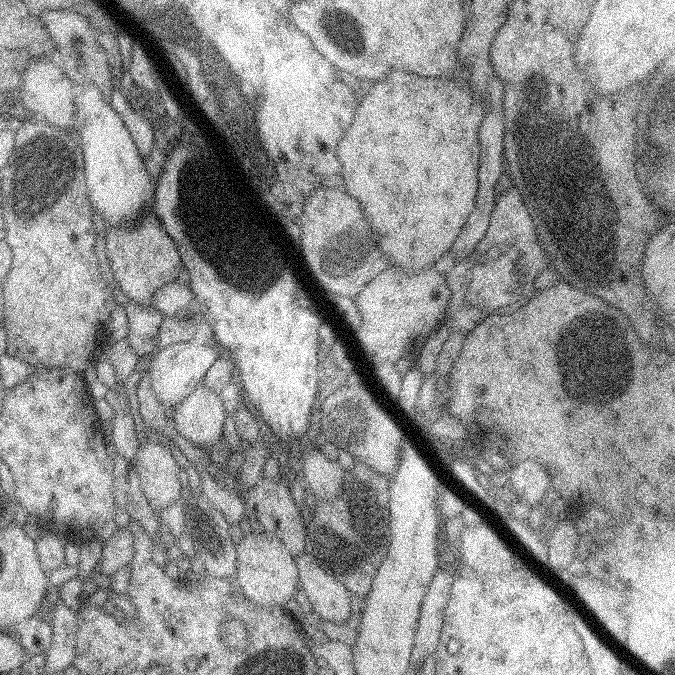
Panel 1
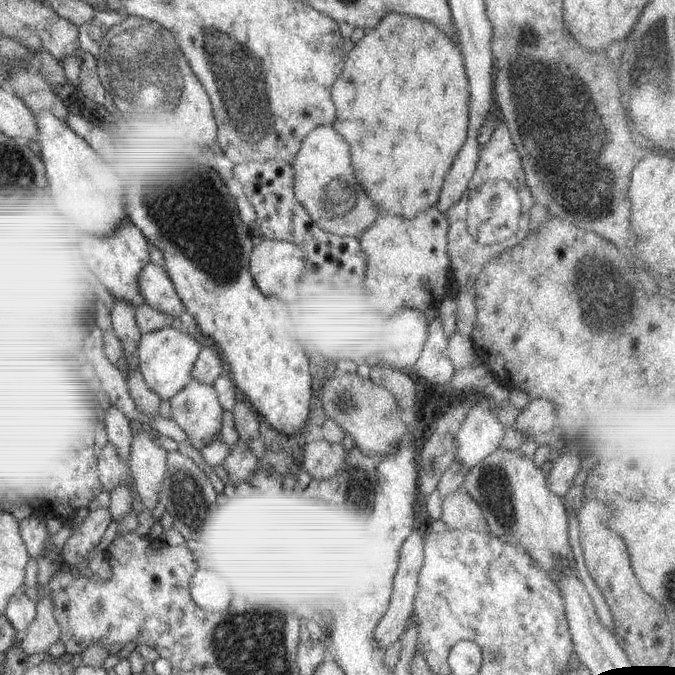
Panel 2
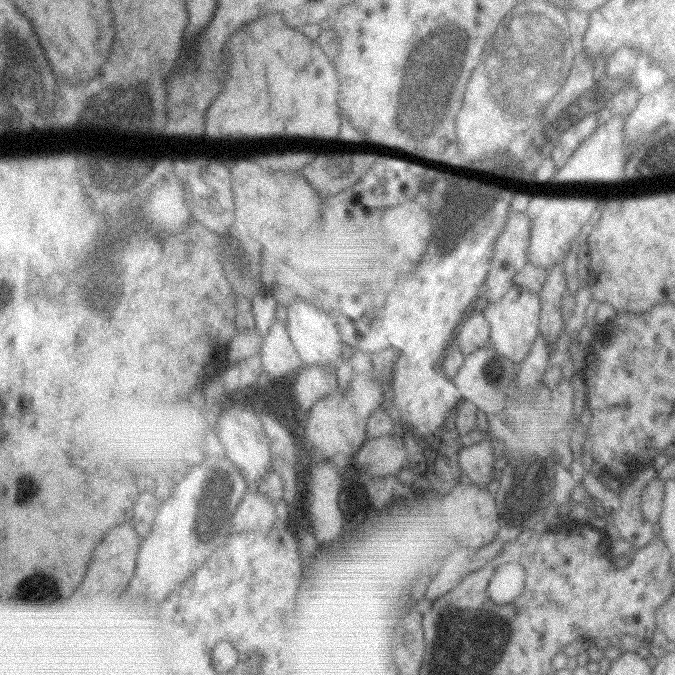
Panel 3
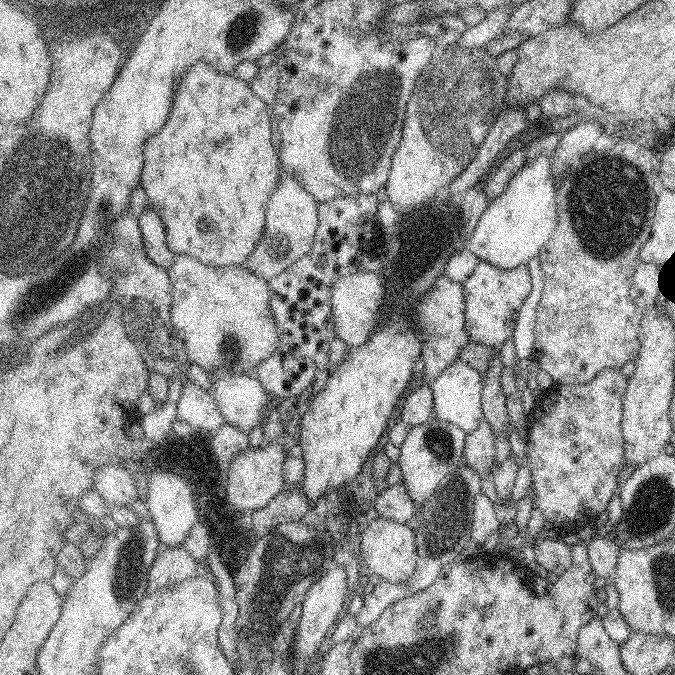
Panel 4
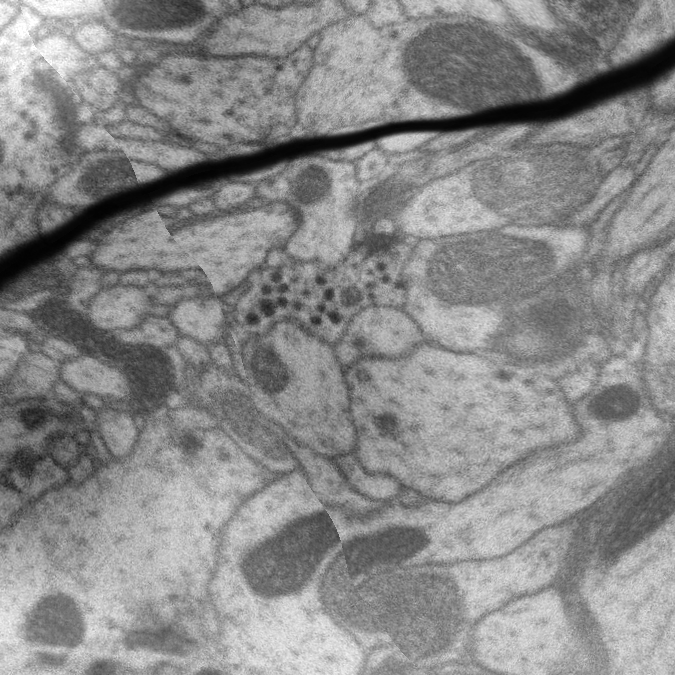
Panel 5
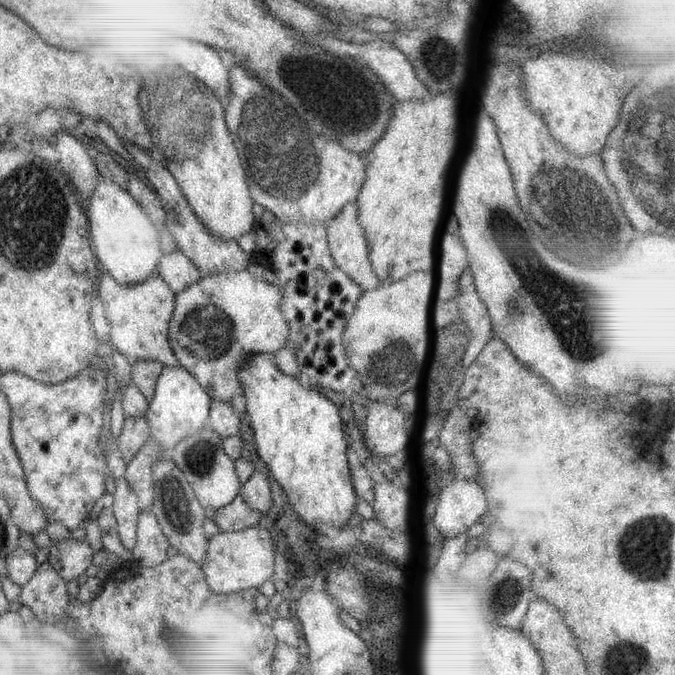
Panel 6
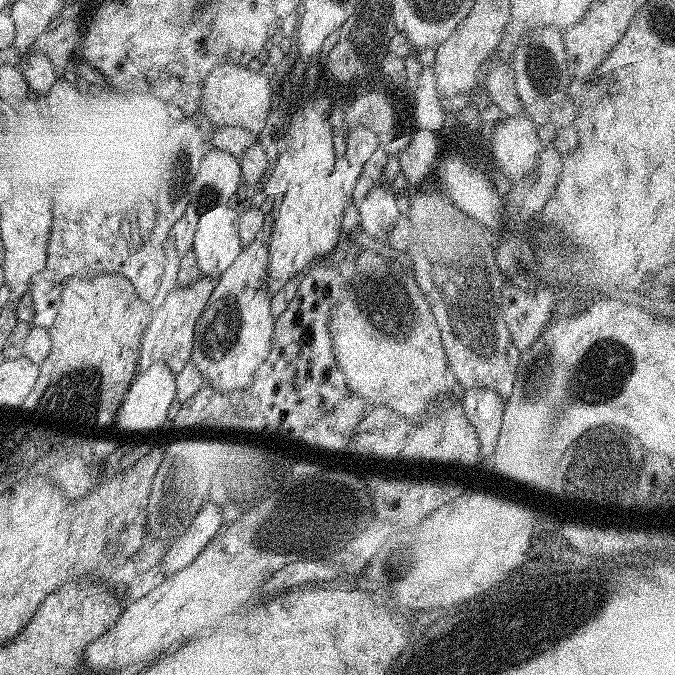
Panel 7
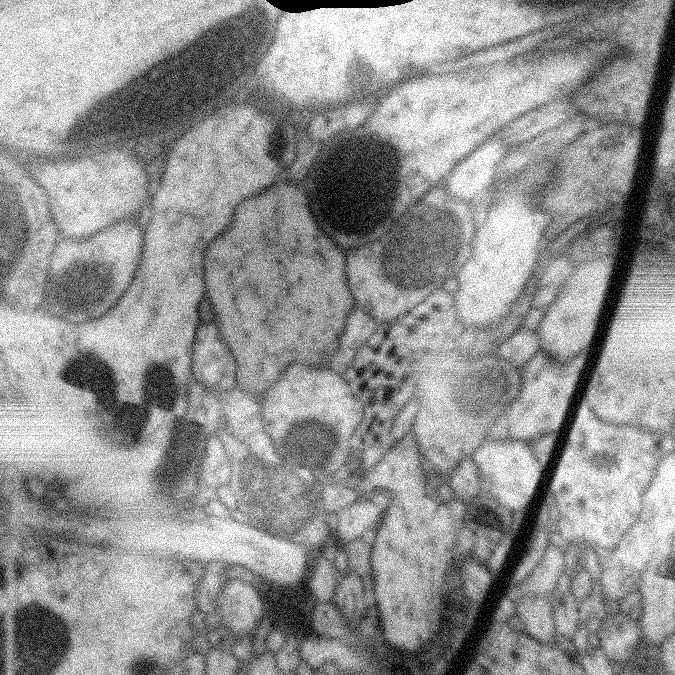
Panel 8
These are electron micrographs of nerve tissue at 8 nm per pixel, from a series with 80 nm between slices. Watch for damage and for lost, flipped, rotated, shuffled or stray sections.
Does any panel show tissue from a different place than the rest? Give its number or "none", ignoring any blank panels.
none

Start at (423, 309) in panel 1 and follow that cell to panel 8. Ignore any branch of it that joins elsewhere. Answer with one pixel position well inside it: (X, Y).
(312, 415)

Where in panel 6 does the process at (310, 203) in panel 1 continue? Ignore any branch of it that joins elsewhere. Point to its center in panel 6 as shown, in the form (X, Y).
(345, 242)

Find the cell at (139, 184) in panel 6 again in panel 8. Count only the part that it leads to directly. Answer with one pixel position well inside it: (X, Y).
(556, 277)

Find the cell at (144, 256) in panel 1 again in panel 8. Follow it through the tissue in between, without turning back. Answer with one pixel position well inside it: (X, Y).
(558, 393)

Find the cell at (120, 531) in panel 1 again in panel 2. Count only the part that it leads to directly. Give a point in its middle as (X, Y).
(86, 537)

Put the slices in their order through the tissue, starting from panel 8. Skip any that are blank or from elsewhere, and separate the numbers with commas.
8, 7, 6, 5, 4, 3, 2, 1

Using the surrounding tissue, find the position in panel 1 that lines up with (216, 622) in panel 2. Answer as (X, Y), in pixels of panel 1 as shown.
(235, 668)

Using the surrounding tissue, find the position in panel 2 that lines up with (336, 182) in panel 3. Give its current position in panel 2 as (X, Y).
(339, 227)

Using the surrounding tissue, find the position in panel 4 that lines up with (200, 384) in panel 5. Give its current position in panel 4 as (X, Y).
(188, 408)

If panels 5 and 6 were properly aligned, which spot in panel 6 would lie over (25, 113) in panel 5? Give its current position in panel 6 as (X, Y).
(135, 602)

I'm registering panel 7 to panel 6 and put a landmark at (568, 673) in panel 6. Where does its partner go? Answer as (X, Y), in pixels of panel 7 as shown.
(618, 12)

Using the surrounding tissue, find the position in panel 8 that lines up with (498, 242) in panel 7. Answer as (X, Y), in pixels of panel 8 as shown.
(238, 522)

